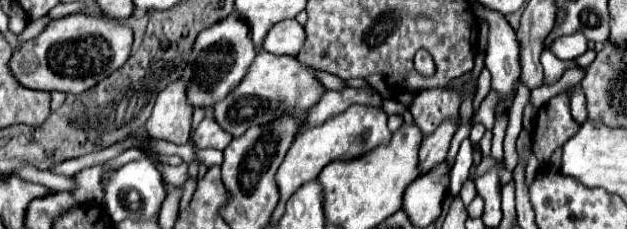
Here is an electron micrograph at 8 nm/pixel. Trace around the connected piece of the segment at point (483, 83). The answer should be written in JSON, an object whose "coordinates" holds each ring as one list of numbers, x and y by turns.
{"coordinates":[[486,67,482,69,477,82,478,87,473,99,473,116,477,112,481,101,483,101,483,99,491,89,491,74]]}

